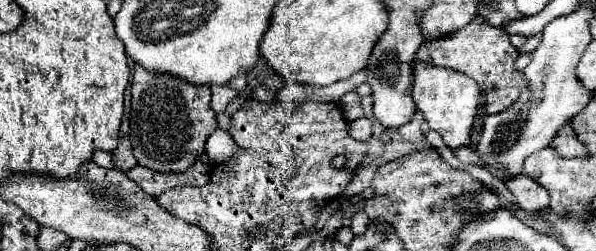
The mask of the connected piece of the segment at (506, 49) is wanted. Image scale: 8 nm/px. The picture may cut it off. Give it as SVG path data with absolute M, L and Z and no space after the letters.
M473 19L469 25L465 25L465 29L457 29L445 37L427 41L427 49L431 53L433 65L461 71L479 83L479 87L485 93L487 115L493 115L511 107L515 99L529 89L529 85L523 79L523 73L516 70L514 66L515 59L519 57L519 51L511 45L509 33L503 27L485 25L485 21Z

